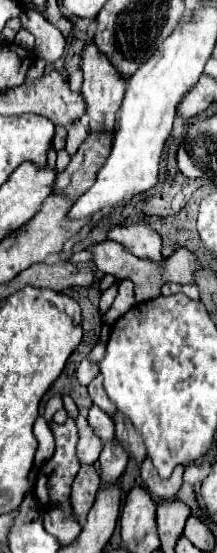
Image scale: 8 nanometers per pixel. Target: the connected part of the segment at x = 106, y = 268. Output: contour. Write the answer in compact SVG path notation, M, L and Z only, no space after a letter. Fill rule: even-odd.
M104 240L100 244L92 244L88 248L88 252L92 252L92 262L94 266L104 272L104 274L112 274L120 280L132 280L134 288L136 288L136 300L144 302L144 300L152 300L156 296L160 296L160 288L166 282L178 282L178 284L194 284L194 270L198 268L198 262L194 258L192 252L188 252L186 248L180 248L176 252L172 252L164 262L154 262L148 258L136 258L130 252L124 252L124 248L116 242Z

